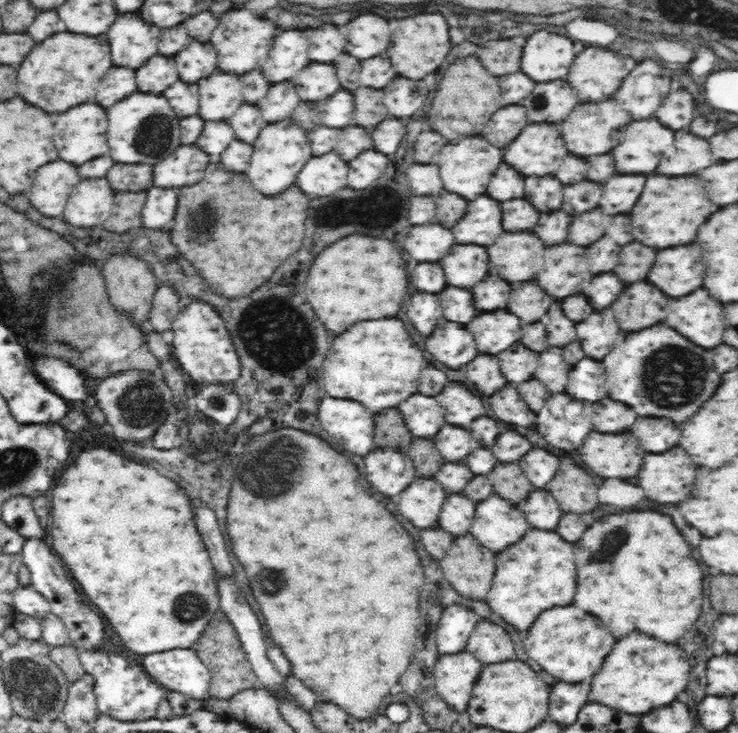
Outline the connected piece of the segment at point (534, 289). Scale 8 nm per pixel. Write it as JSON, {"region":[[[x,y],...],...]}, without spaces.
{"region":[[[520,282],[520,284],[514,284],[508,296],[508,312],[516,314],[524,322],[538,322],[540,316],[546,314],[546,308],[558,302],[560,302],[558,298],[548,296],[538,284]]]}

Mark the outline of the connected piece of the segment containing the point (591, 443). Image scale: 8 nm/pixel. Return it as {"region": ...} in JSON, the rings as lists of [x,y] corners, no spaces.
{"region":[[[592,432],[578,450],[586,462],[602,478],[632,478],[638,474],[644,458],[644,448],[628,434],[598,434]]]}

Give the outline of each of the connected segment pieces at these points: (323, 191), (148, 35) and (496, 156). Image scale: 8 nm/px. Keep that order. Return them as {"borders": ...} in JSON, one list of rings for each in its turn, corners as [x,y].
{"borders":[[[[334,152],[312,158],[298,174],[298,188],[306,194],[326,196],[346,186],[346,162]]],[[[134,14],[118,16],[108,28],[108,42],[112,50],[114,66],[140,68],[146,60],[158,54],[160,28],[144,22]]],[[[462,136],[456,144],[448,144],[440,150],[440,176],[444,180],[444,188],[450,192],[456,192],[468,200],[472,200],[478,194],[486,192],[490,176],[498,170],[502,164],[502,150],[492,146],[488,140],[480,136]]]]}

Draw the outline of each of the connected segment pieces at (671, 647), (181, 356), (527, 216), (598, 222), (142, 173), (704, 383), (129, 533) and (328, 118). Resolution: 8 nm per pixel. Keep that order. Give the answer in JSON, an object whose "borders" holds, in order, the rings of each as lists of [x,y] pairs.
{"borders":[[[[632,632],[618,640],[612,648],[612,652],[606,656],[600,672],[592,680],[592,690],[590,690],[590,702],[600,702],[614,706],[618,710],[624,710],[628,714],[646,714],[654,708],[668,706],[670,702],[676,700],[676,696],[686,688],[688,684],[688,674],[690,674],[690,664],[684,658],[684,650],[676,644],[666,644],[660,642],[652,636],[644,636],[640,632]]],[[[184,301],[181,311],[176,315],[171,326],[174,334],[171,343],[171,359],[199,384],[224,384],[226,386],[228,380],[234,380],[236,376],[240,376],[239,356],[236,356],[236,352],[232,348],[230,336],[222,336],[228,332],[224,332],[224,324],[218,314],[206,302]]],[[[524,198],[502,202],[502,226],[506,232],[530,230],[538,222],[538,210]]],[[[600,208],[574,216],[568,226],[568,240],[580,246],[588,246],[606,234],[606,226],[610,224],[610,216],[606,216]]],[[[114,163],[106,174],[106,180],[110,182],[112,190],[128,190],[128,192],[138,192],[152,188],[152,166],[144,164],[124,164]]],[[[656,324],[634,334],[626,334],[602,360],[608,384],[608,396],[630,406],[638,416],[670,418],[672,422],[688,420],[698,408],[712,398],[720,384],[714,370],[712,354],[672,328]]],[[[88,448],[56,480],[56,524],[50,526],[50,546],[60,554],[88,600],[110,622],[122,644],[136,654],[190,648],[218,608],[214,568],[188,510],[188,498],[176,482],[150,466],[124,460],[114,450]]],[[[340,90],[322,104],[322,124],[330,128],[344,128],[354,124],[354,98],[350,92]]]]}

